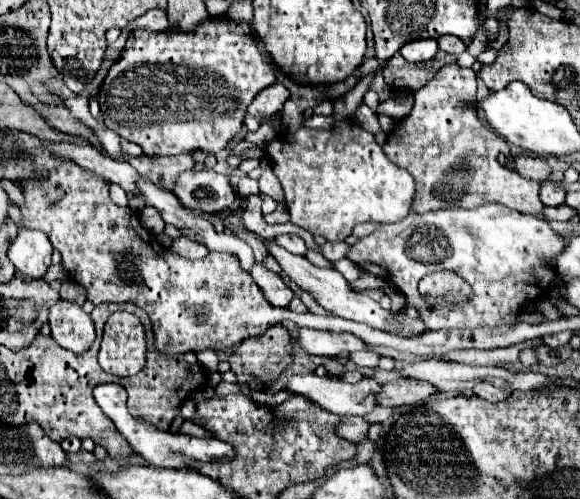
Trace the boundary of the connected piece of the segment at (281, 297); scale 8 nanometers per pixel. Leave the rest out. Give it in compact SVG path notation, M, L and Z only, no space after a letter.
M255 262L251 268L251 276L273 306L281 306L281 308L289 306L289 302L293 300L293 292L285 286L279 274L267 270L261 262Z

